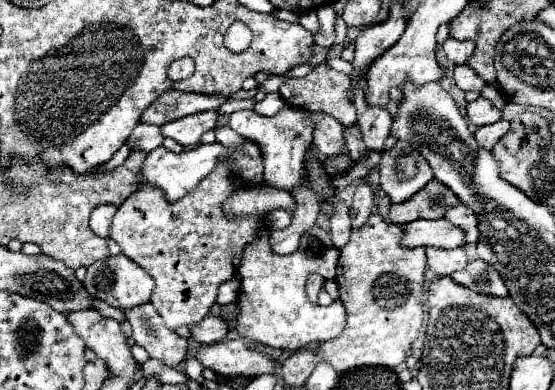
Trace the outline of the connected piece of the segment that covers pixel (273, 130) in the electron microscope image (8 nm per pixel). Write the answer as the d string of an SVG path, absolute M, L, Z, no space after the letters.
M287 105L275 117L263 117L255 111L235 111L229 115L229 127L235 133L245 135L245 139L259 143L259 147L263 151L263 159L265 159L263 165L265 165L265 183L267 185L273 185L273 187L289 191L289 193L293 193L295 189L299 189L303 185L303 181L305 181L303 151L305 151L307 143L311 143L311 133L313 133L313 125L307 119L307 111L287 107Z

